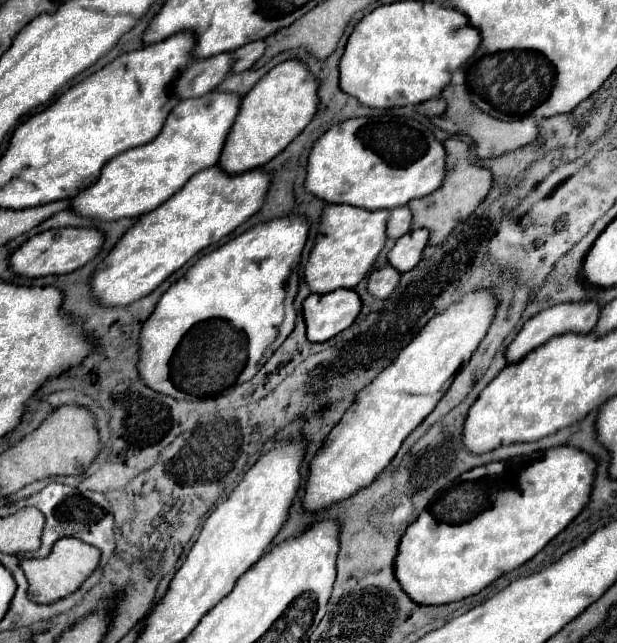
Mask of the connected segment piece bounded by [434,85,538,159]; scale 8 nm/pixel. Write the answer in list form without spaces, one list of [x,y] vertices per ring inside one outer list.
[[[448,85],[442,91],[442,97],[448,101],[448,109],[444,115],[434,119],[434,125],[448,133],[466,133],[476,141],[476,155],[480,159],[490,159],[490,157],[500,157],[508,151],[514,151],[518,147],[524,147],[532,143],[538,135],[538,123],[536,119],[518,119],[518,121],[502,121],[496,117],[490,117],[488,113],[482,113],[472,101],[470,95],[462,85]]]

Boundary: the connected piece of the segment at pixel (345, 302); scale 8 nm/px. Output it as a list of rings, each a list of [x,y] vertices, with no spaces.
[[[336,289],[334,293],[312,293],[304,301],[304,321],[308,339],[322,343],[348,329],[362,309],[362,301],[356,291]]]

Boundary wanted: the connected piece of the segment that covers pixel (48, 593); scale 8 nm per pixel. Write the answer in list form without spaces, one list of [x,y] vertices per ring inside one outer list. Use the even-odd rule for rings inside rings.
[[[64,537],[56,541],[52,553],[46,559],[22,559],[20,561],[26,573],[26,579],[30,583],[28,587],[30,599],[34,603],[54,603],[78,591],[80,585],[94,573],[98,563],[100,563],[100,549],[94,549],[92,545],[86,545],[84,541],[78,541],[74,537]]]

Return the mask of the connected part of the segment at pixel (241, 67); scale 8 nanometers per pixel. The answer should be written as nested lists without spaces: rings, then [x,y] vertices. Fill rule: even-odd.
[[[252,41],[240,49],[236,49],[234,53],[234,67],[232,67],[232,73],[240,73],[240,71],[246,71],[250,69],[266,51],[266,41]]]

